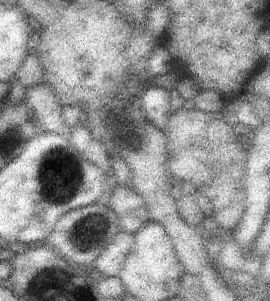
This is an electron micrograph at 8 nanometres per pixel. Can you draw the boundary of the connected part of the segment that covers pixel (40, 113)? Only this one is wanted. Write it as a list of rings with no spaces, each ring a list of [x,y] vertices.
[[[41,83],[27,87],[25,92],[25,101],[34,113],[40,131],[51,132],[70,140],[72,129],[63,121],[62,107],[53,90],[47,84]]]

